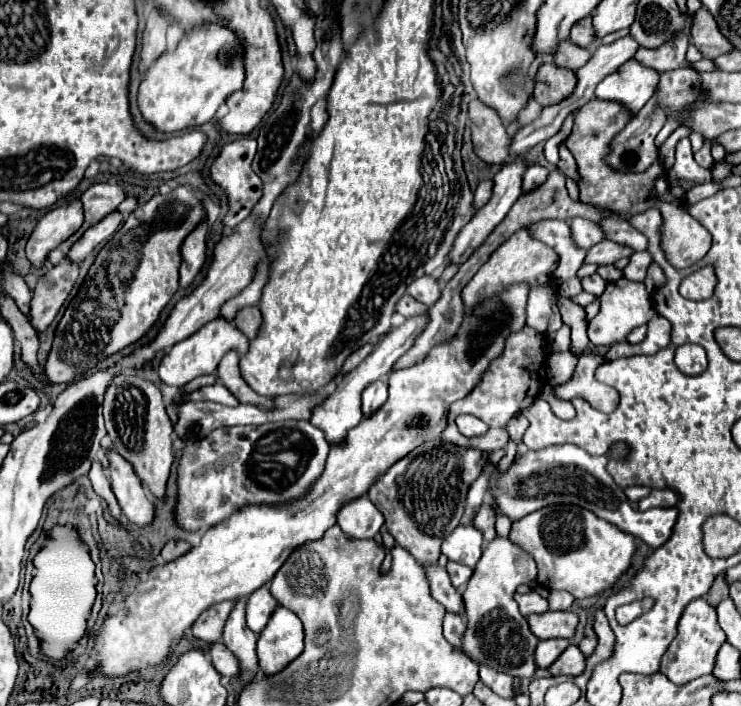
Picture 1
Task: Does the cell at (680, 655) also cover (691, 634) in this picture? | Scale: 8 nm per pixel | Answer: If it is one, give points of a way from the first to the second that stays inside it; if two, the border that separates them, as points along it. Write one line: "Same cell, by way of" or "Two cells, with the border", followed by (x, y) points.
Same cell, by way of (690, 645)

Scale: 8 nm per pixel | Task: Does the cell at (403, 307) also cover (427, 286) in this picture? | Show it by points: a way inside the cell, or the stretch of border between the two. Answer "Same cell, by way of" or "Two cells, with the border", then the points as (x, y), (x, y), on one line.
Two cells, with the border (405, 294), (410, 295), (411, 297), (413, 297), (413, 299), (416, 299), (421, 303), (424, 303), (426, 306), (428, 306), (428, 308)

